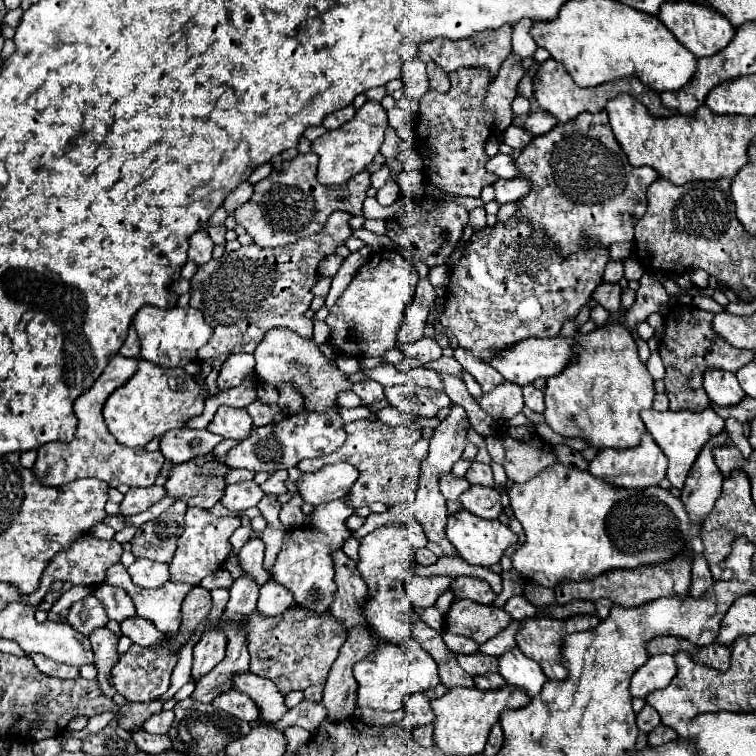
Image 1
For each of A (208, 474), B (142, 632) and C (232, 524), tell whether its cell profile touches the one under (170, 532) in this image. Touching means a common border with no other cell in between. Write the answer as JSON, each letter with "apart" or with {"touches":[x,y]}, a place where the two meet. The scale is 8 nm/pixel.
{"A":{"touches":[182,501]},"B":"apart","C":{"touches":[180,536]}}

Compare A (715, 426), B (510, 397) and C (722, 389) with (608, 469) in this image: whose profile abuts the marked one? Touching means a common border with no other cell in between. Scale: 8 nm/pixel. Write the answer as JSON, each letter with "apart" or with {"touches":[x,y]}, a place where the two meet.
{"A":{"touches":[661,450]},"B":"apart","C":"apart"}

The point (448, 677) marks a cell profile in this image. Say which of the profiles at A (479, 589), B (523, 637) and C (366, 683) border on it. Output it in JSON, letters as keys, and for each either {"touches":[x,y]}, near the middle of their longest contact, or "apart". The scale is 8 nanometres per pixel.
{"A":"apart","B":"apart","C":{"touches":[438,673]}}

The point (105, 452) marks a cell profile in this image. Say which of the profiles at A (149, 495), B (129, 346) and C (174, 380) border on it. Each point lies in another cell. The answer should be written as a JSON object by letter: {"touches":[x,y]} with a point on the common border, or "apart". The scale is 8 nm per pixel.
{"A":{"touches":[142,487]},"B":{"touches":[127,356]},"C":{"touches":[104,418]}}

